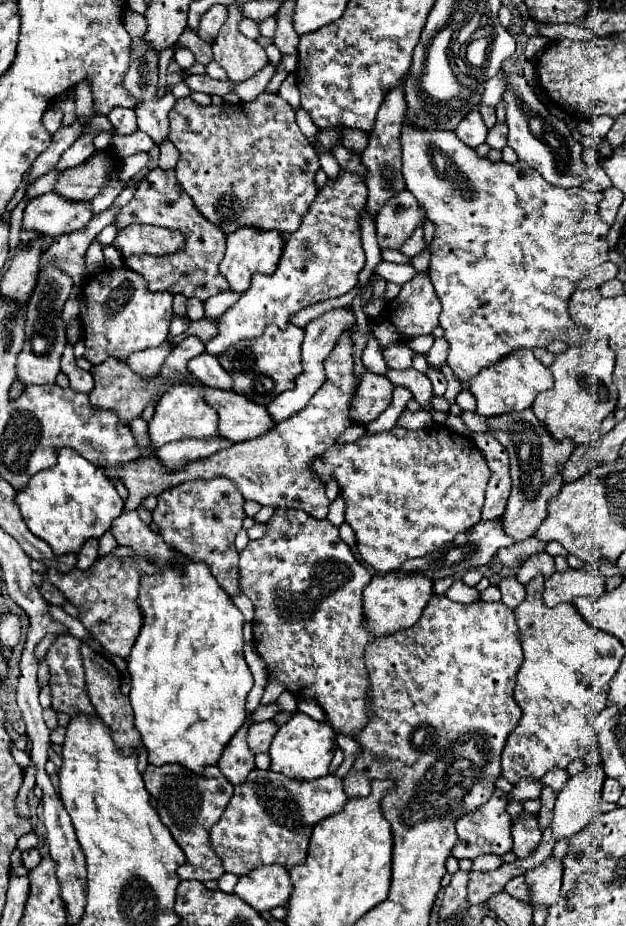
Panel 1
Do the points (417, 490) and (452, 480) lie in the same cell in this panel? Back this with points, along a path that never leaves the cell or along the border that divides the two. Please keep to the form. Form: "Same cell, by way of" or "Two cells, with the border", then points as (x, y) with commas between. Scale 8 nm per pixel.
Same cell, by way of (418, 499)

